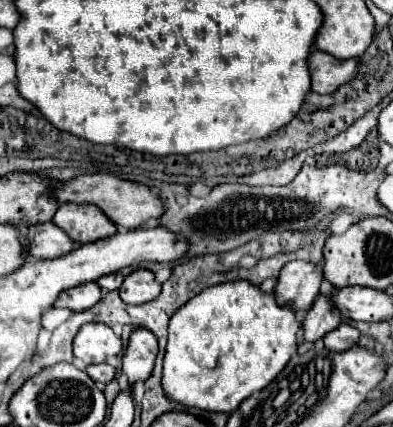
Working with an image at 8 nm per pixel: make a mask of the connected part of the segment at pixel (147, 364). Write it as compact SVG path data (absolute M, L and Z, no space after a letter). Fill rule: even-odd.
M134 329L130 335L128 349L124 353L124 373L128 375L130 385L136 381L146 381L150 371L154 369L154 361L158 355L158 341L148 329Z

